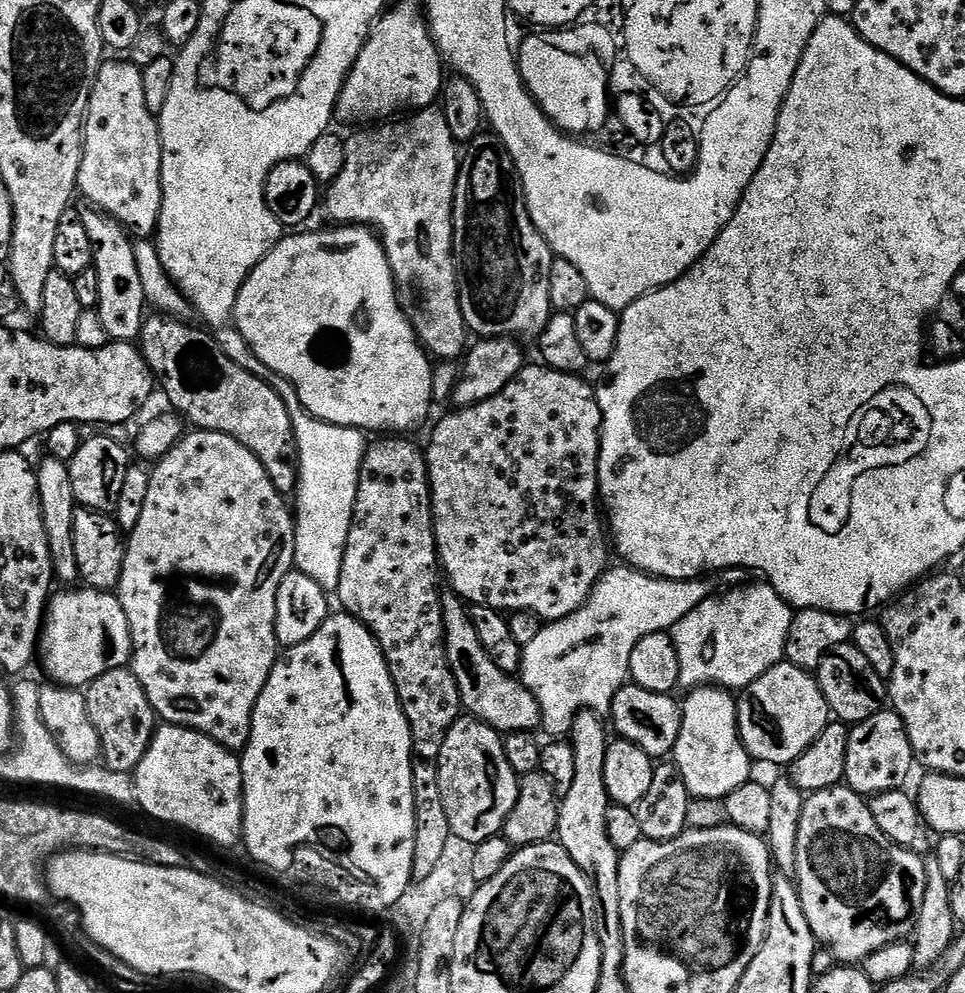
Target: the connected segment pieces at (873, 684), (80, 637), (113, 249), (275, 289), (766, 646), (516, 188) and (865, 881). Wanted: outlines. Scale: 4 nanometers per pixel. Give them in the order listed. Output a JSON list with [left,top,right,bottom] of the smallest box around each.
[[814,642,888,726],[38,586,132,690],[79,206,146,341],[234,224,434,434],[670,582,794,690],[452,134,554,342],[794,786,926,966]]

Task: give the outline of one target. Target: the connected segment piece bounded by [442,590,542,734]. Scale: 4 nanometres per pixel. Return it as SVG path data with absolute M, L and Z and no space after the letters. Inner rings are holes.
M448 590L442 596L442 614L444 615L444 649L448 655L450 670L454 674L454 682L458 686L463 711L495 728L501 734L535 733L541 727L542 717L534 694L515 675L498 670L498 666L490 662L490 654L482 650L478 630L474 630L469 605L455 592Z

